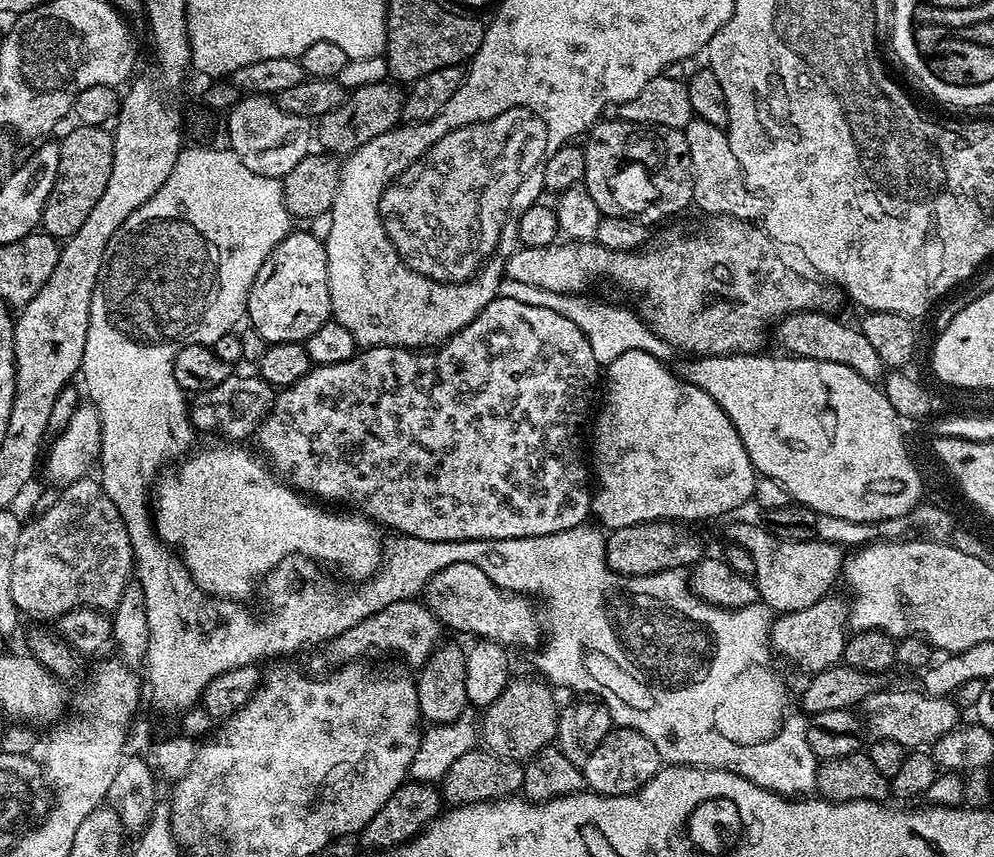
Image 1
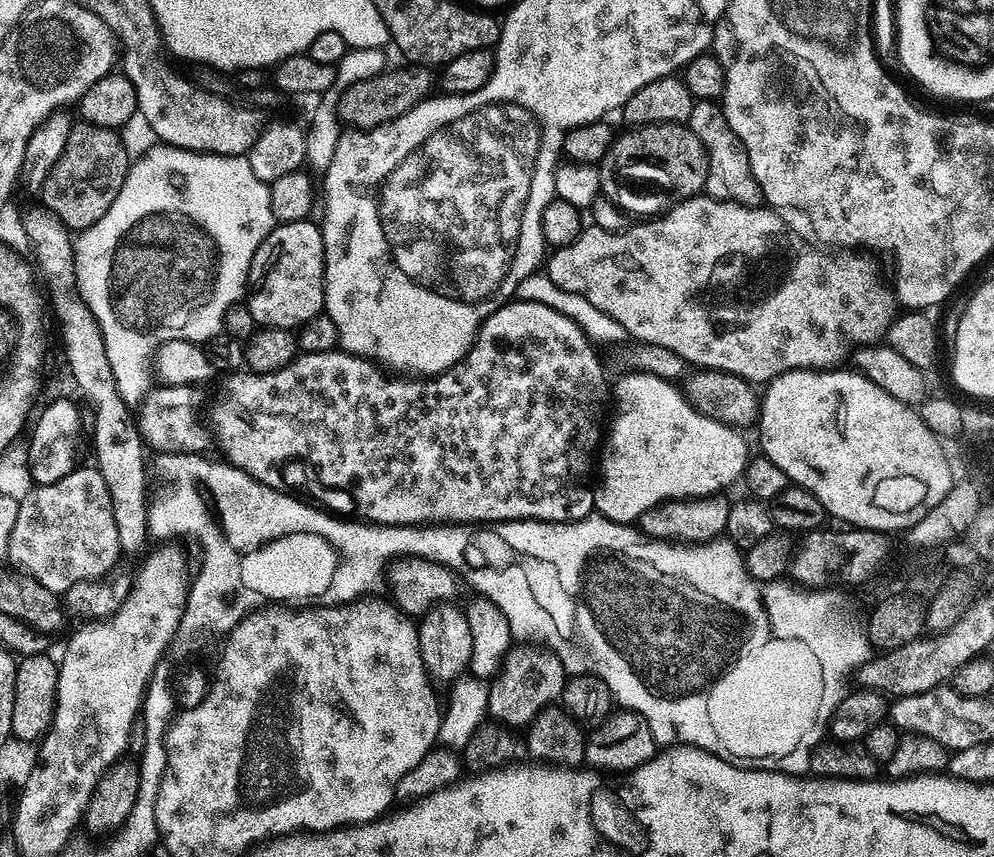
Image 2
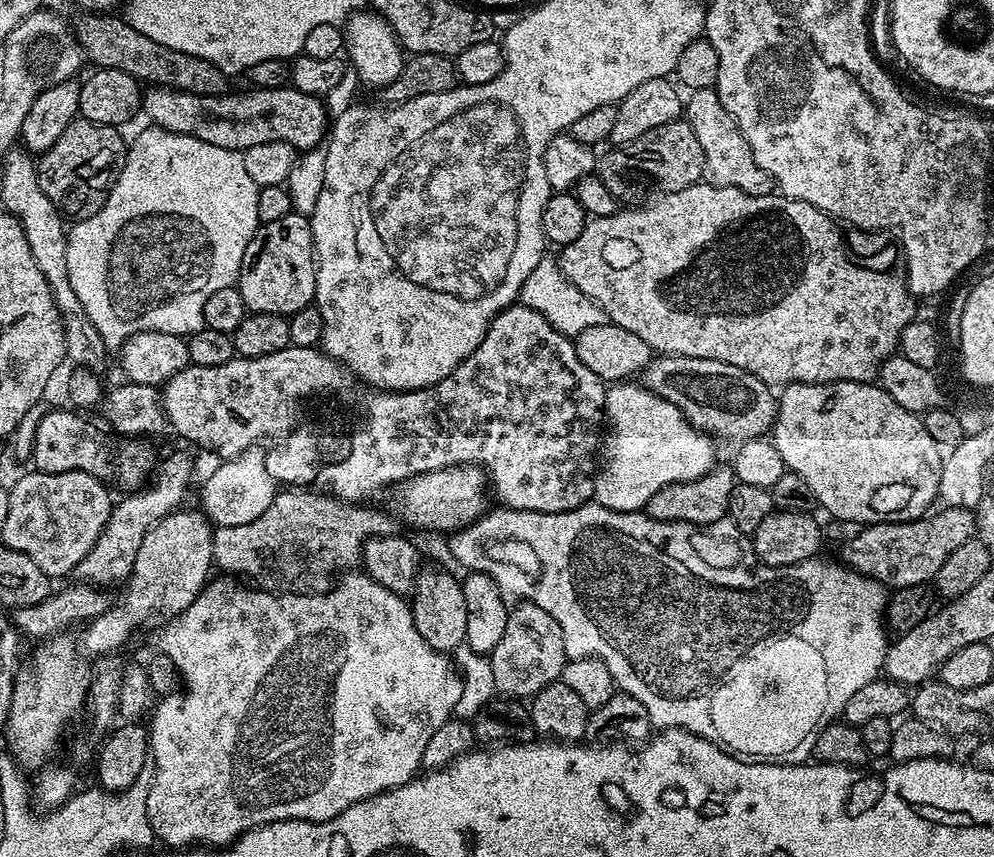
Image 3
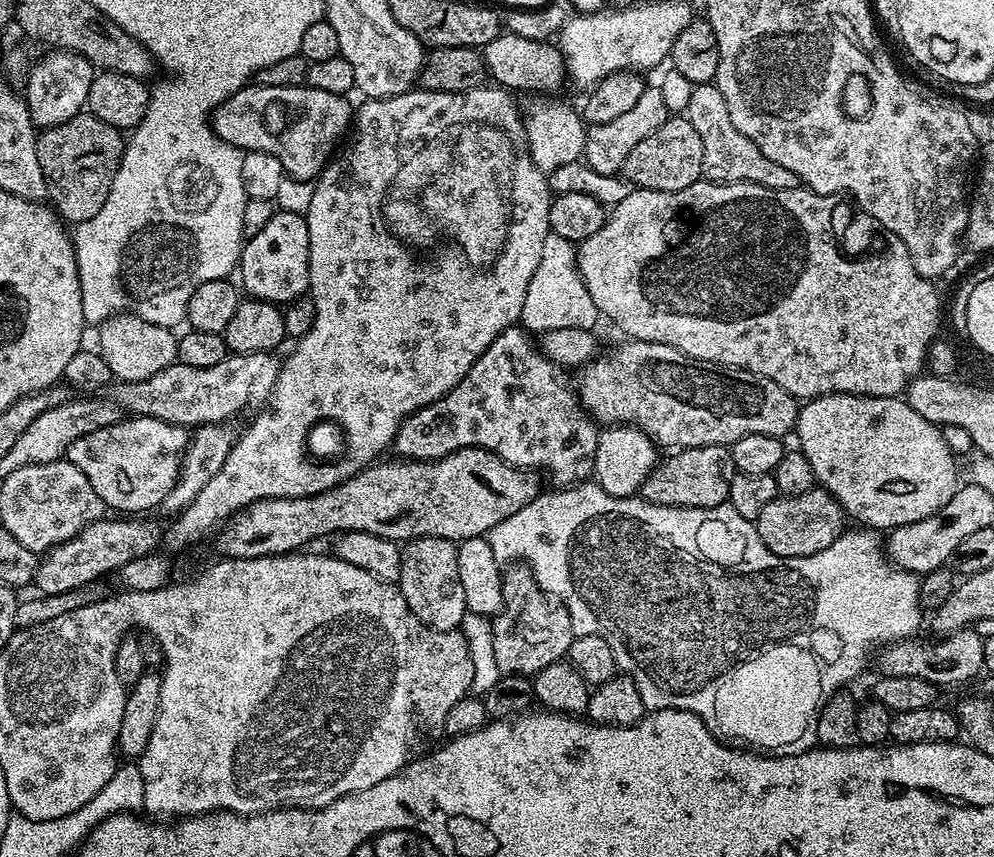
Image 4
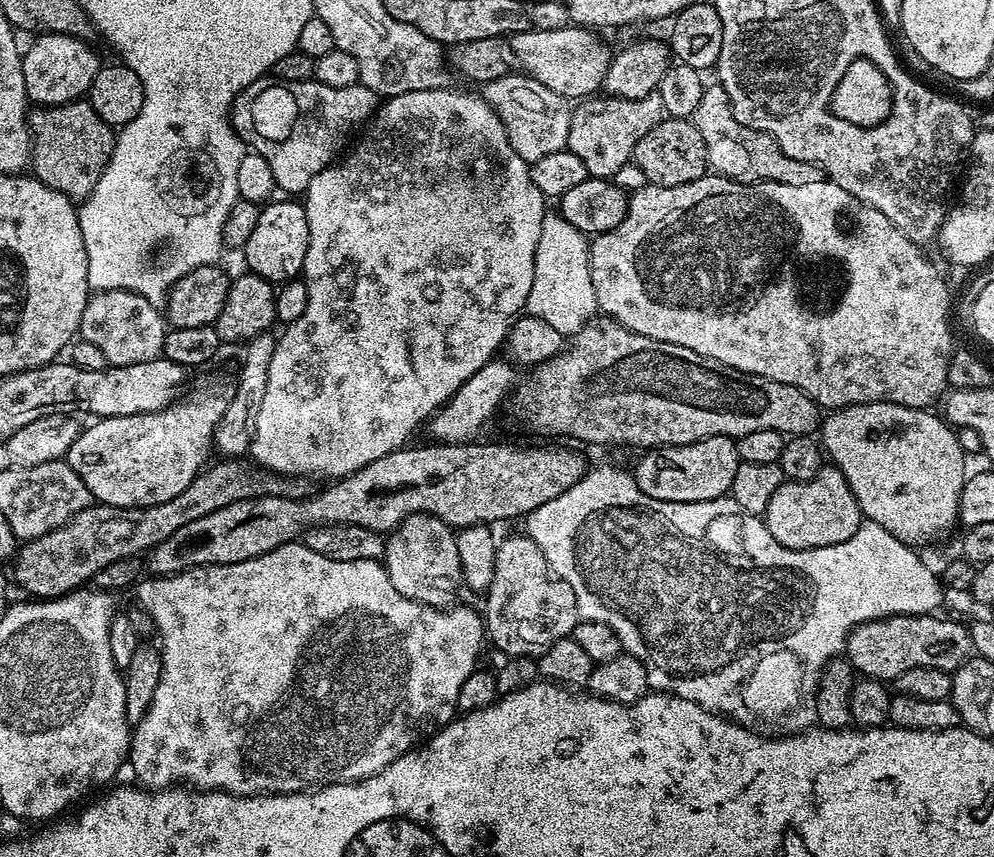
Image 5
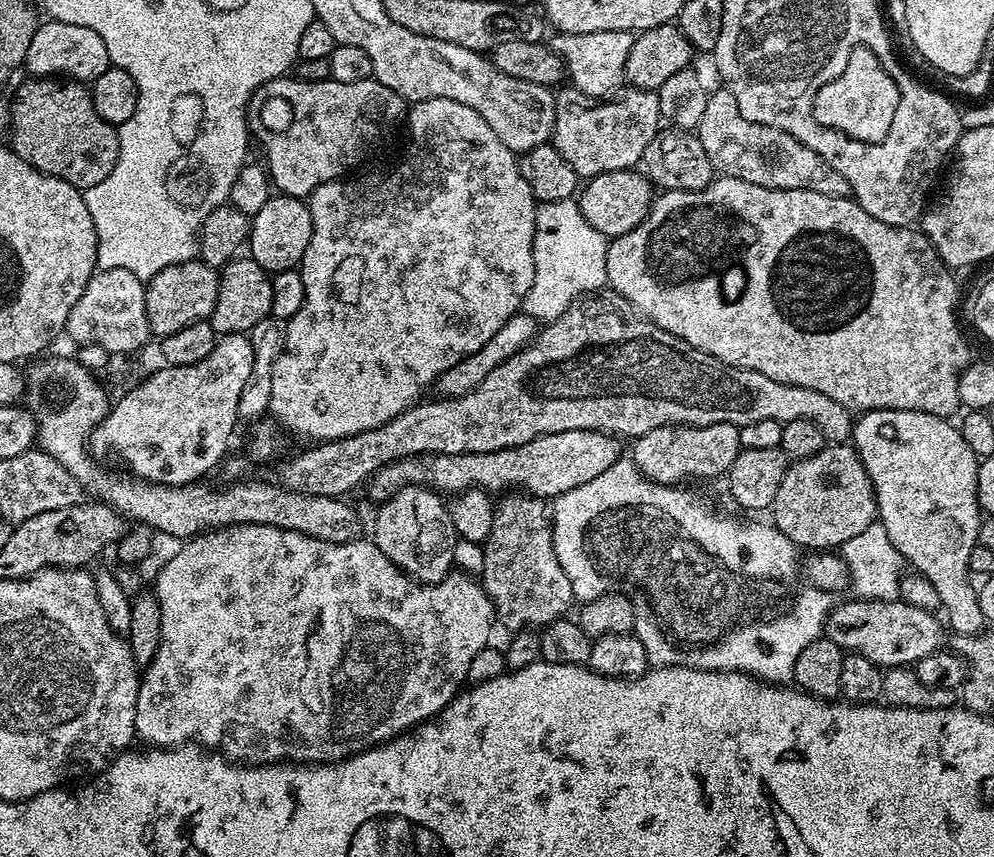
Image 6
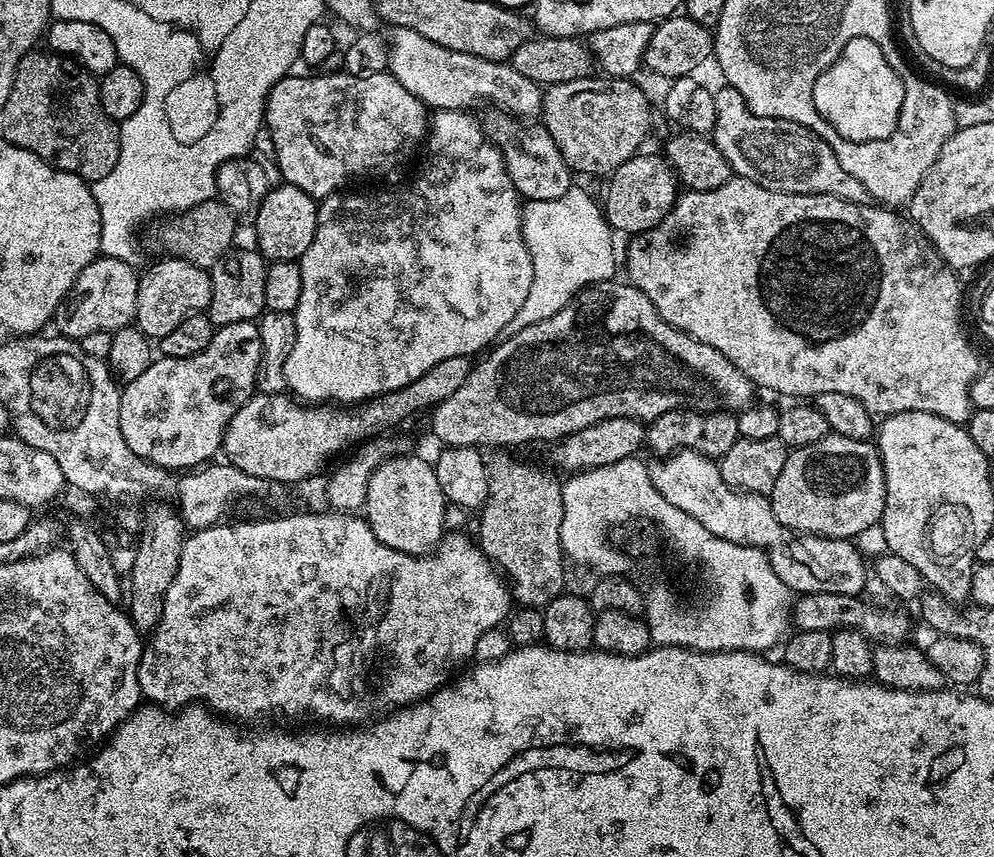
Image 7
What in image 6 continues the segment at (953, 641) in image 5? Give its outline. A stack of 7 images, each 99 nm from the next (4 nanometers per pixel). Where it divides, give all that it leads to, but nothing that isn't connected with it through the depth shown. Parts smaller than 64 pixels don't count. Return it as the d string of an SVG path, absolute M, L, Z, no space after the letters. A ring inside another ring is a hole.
M851 598L835 605L824 619L823 635L845 653L857 652L870 658L881 669L915 666L926 654L934 654L945 647L943 623L936 621L932 612L907 604L903 598L895 600L866 600Z

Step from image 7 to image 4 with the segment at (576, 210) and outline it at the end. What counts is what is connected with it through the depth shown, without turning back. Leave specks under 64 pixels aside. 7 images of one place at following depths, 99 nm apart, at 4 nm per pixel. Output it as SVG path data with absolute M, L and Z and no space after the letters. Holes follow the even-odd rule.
M549 231L546 242L542 242L542 259L538 262L538 270L534 270L534 278L530 278L530 286L526 286L526 302L522 302L520 320L529 333L539 334L550 330L566 330L567 328L595 329L596 320L601 319L600 311L594 306L594 298L590 298L590 290L586 290L586 282L576 265L578 248L575 243Z

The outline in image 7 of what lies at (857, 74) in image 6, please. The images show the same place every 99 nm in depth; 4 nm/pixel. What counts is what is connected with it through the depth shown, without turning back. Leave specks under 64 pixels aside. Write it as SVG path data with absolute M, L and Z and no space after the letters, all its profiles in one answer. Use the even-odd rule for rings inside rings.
M861 36L850 39L831 67L823 71L814 82L815 109L835 129L837 135L860 143L881 141L882 138L892 136L894 130L898 128L897 120L900 117L904 97L905 86L900 73L886 62L881 47L873 39Z

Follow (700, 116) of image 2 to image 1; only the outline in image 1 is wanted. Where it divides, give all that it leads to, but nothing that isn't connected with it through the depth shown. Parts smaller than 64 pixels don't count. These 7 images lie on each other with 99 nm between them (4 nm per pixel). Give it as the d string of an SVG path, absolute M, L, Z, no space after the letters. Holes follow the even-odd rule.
M695 118L682 131L692 163L692 204L712 218L733 216L735 220L759 221L768 210L768 202L744 181L742 166L738 166L738 158L730 150L727 131Z

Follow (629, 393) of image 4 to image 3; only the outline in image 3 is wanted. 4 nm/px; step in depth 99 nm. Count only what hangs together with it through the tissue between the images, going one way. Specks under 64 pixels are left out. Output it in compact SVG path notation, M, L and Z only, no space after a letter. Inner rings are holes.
M660 354L644 367L642 384L643 387L649 388L654 394L666 398L666 402L675 406L698 431L708 433L717 441L736 440L735 442L743 442L755 440L763 437L776 420L777 393L754 374L750 374L738 366L730 366L726 362Z

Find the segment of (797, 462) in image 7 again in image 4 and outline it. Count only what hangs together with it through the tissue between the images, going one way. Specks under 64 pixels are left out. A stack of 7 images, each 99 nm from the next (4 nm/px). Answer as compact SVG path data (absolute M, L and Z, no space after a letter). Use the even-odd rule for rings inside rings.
M817 486L806 494L777 496L774 502L762 509L762 514L758 514L754 523L762 542L766 542L766 546L774 550L774 554L809 556L818 550L826 550L844 535L844 520L846 521L846 513L843 505L827 489Z

